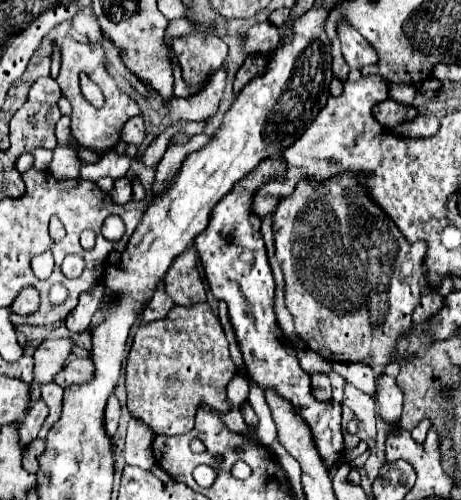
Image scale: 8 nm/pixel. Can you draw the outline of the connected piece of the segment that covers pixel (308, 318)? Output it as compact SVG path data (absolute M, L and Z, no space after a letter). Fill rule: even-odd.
M344 172L326 184L300 180L294 192L278 202L272 216L272 230L276 258L286 278L286 306L294 316L300 338L330 362L364 362L372 358L370 366L380 376L396 356L396 342L410 330L412 312L424 288L428 288L422 270L426 244L412 244L402 238L390 216L374 200L368 200L366 186L362 184L364 178L366 174L354 176L354 172Z

